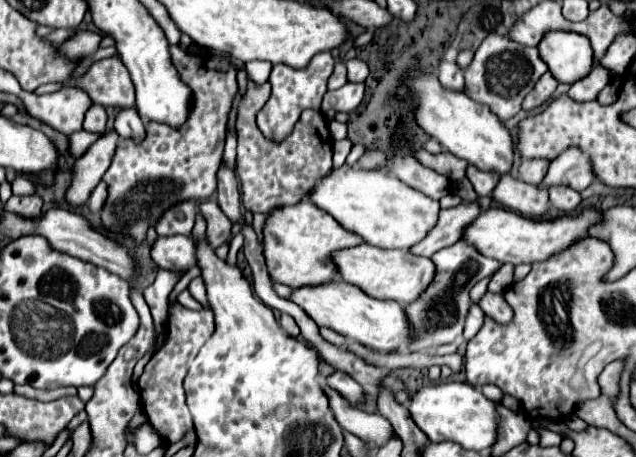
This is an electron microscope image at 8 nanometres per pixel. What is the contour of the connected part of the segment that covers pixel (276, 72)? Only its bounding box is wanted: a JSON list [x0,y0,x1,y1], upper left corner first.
[257,53,335,143]

